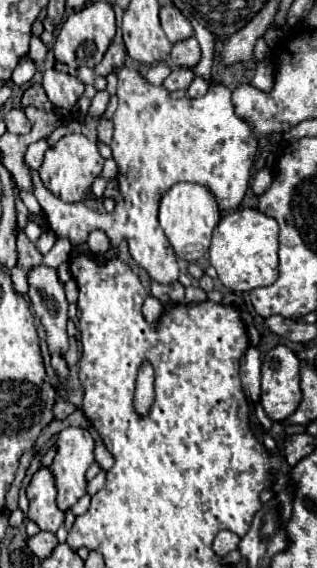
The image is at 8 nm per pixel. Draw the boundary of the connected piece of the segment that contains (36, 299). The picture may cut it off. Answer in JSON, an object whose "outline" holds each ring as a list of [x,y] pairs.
{"outline":[[[37,265],[27,275],[29,299],[41,319],[51,355],[65,355],[69,349],[67,335],[67,299],[55,268]]]}

